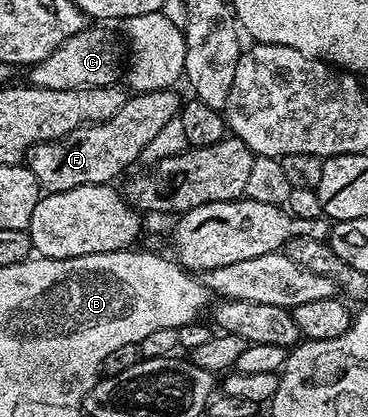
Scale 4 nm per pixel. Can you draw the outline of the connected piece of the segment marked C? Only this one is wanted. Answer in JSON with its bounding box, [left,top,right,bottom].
[28,26,126,90]

